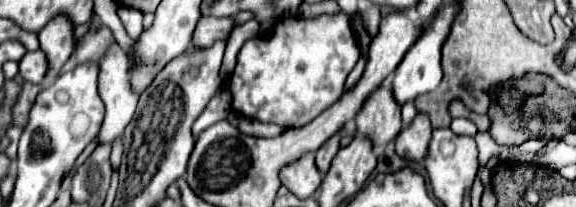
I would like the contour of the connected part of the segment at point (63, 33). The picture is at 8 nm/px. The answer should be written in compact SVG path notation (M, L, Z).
M65 16L53 18L41 32L39 32L41 50L47 56L47 74L41 86L51 86L53 80L59 76L63 64L69 60L73 52L73 24Z

